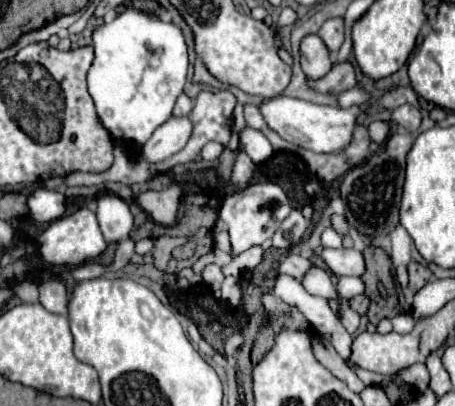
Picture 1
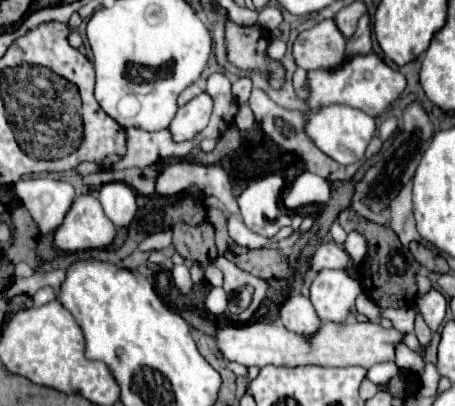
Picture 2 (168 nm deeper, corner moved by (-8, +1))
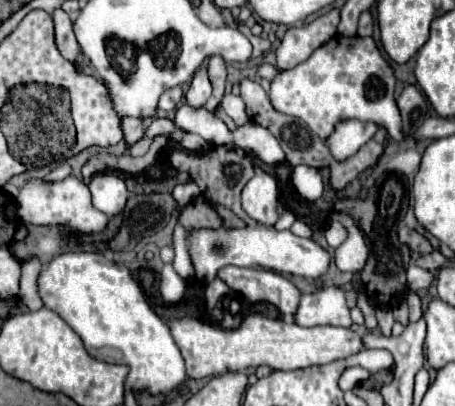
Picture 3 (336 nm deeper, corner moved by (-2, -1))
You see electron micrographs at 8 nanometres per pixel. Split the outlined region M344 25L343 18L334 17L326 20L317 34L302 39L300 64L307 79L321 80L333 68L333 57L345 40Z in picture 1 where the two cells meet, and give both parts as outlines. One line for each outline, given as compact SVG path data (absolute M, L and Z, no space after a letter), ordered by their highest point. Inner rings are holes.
M334 17L326 20L322 27L320 27L317 36L324 41L324 45L329 50L329 54L335 57L340 50L340 46L343 45L345 40L345 23L344 19L340 17Z
M317 34L302 39L300 64L307 79L321 80L333 68L333 56Z

